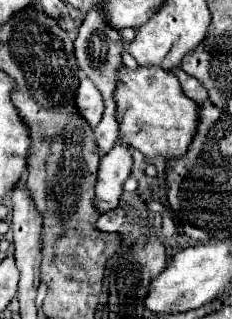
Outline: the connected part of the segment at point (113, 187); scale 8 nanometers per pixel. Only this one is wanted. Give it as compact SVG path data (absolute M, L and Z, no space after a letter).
M117 140L117 144L101 158L99 178L95 186L95 204L101 212L119 206L119 198L123 194L123 184L131 174L133 156L131 148L125 140Z

